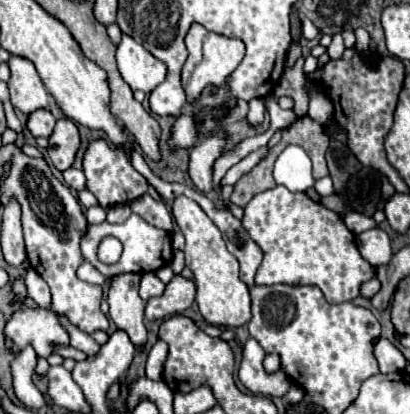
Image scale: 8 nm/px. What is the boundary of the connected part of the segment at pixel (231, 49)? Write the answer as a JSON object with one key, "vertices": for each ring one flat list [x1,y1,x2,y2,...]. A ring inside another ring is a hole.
{"vertices":[[199,24,191,26,185,42,187,42,189,58,187,58,185,66,183,66,183,88,185,88,187,96,189,96,189,100,199,98,201,90,207,84,215,84,215,86,225,84,227,76,239,66,241,58,245,56,245,44,241,40,233,40,233,38,225,38,221,34,209,32]]}

